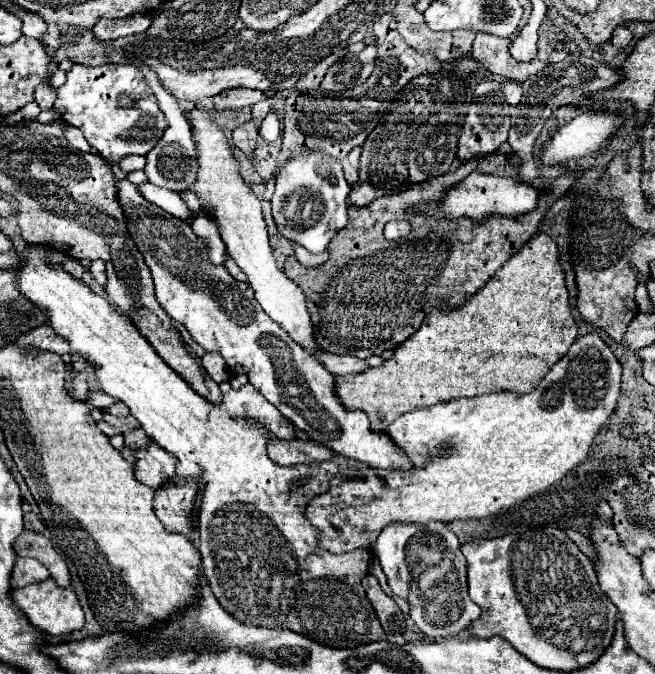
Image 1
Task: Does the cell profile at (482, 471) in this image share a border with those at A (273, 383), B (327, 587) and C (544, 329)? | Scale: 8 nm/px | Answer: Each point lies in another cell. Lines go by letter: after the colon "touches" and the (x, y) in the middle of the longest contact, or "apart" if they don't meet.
A: touches (401, 450)
B: touches (317, 529)
C: touches (484, 394)

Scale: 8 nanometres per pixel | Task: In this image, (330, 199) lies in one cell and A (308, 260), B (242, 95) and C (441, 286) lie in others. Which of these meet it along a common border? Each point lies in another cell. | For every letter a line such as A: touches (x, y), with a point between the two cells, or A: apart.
A: touches (307, 249)
B: apart
C: touches (342, 228)

